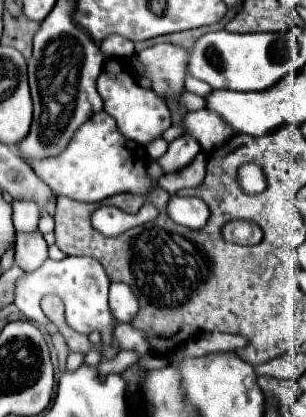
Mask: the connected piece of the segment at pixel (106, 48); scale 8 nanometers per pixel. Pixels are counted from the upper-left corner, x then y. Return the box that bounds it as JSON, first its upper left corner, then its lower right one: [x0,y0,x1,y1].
[101,35,133,57]

